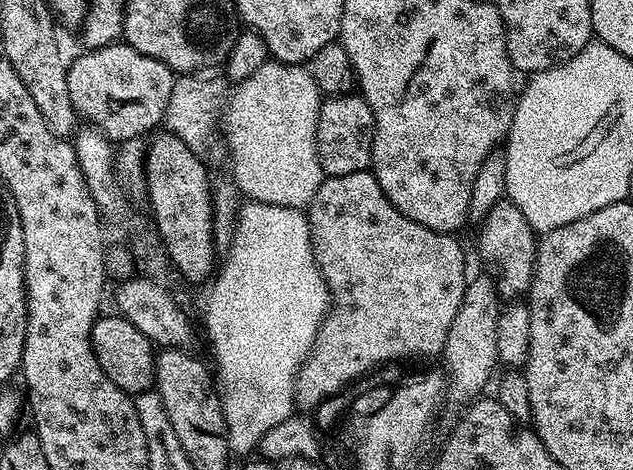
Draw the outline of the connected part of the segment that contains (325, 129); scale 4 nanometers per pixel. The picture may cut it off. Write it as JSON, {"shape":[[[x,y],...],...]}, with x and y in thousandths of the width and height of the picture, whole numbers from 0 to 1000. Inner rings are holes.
{"shape":[[[566,198],[518,206],[509,219],[501,255],[501,332],[512,372],[531,379],[581,360],[591,296],[592,249],[580,215]]]}

